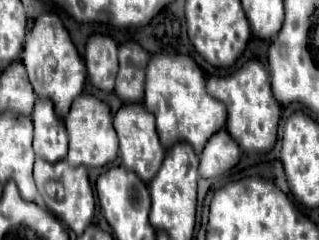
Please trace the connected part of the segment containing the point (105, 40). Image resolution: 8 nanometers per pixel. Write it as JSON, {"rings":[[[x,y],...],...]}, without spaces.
{"rings":[[[91,35],[85,45],[85,63],[89,79],[103,91],[113,91],[117,43],[109,35]]]}

